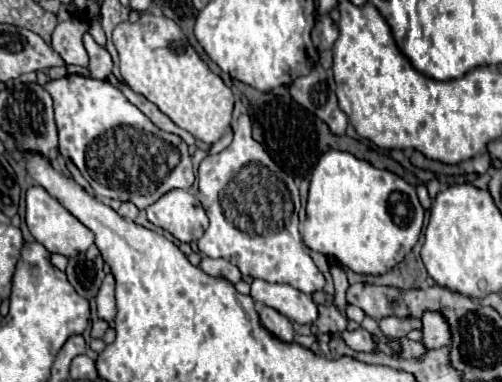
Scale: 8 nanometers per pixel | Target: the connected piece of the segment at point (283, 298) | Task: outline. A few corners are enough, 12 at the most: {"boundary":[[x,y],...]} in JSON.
{"boundary":[[254,279],[250,297],[296,323],[314,323],[310,295]]}

